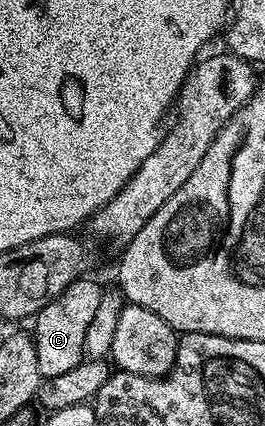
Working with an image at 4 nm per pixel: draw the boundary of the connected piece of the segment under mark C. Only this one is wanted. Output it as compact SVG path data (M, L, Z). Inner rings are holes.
M83 276L68 284L60 296L56 296L32 319L32 337L35 342L37 363L43 379L64 376L64 372L72 372L86 358L84 336L88 336L88 324L96 317L96 308L100 308L100 300L104 287L93 282L90 276Z

